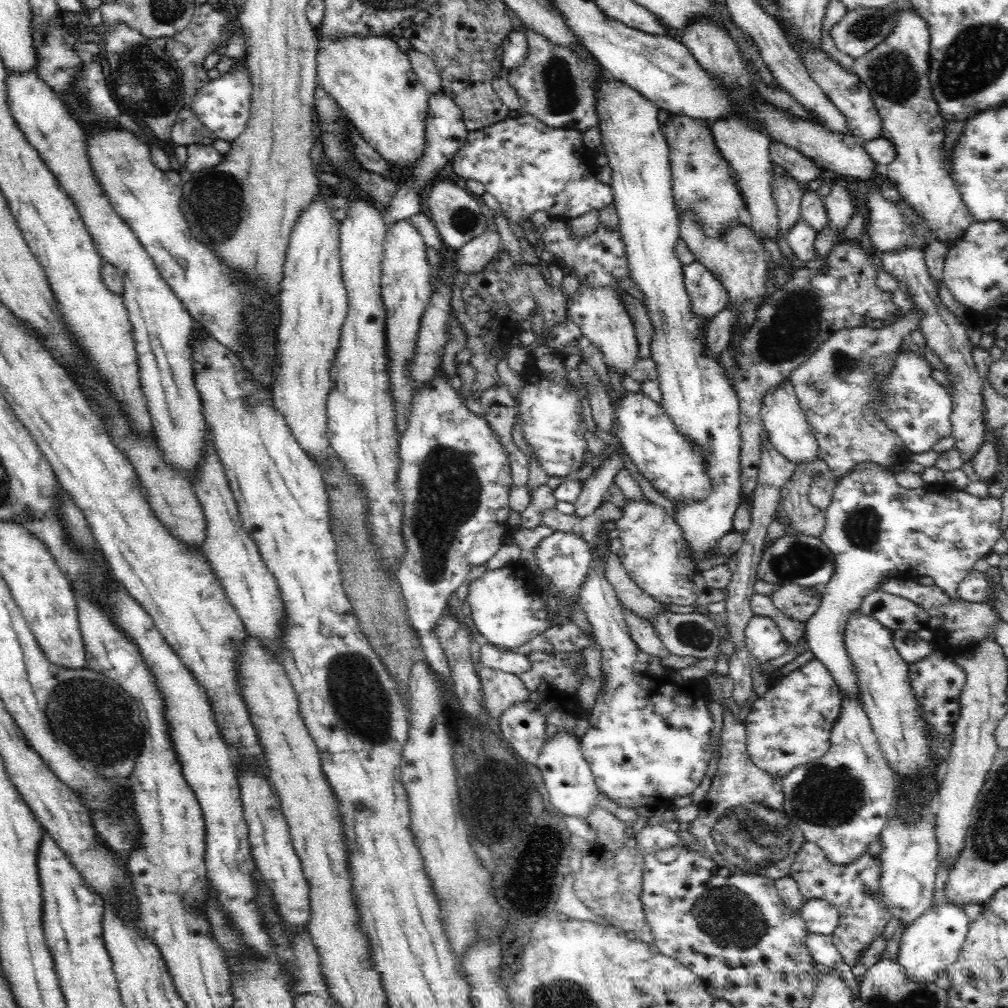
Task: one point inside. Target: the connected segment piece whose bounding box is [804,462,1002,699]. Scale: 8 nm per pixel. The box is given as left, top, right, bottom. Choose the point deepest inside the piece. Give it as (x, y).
(876, 529)

